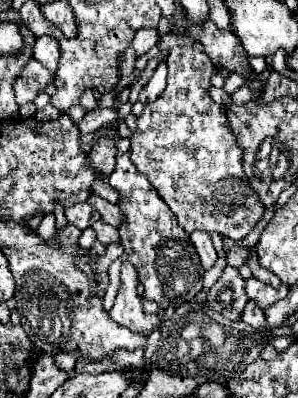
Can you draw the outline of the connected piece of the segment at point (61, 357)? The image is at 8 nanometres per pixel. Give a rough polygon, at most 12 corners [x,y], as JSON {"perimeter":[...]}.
{"perimeter":[[80,350],[60,352],[56,364],[72,372]]}

